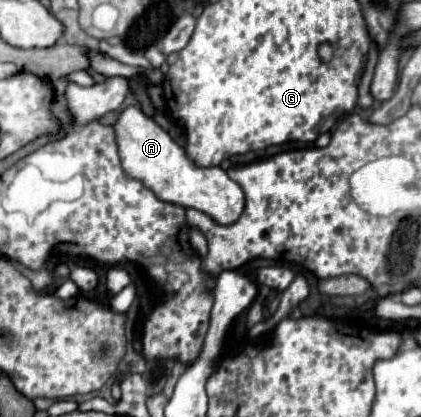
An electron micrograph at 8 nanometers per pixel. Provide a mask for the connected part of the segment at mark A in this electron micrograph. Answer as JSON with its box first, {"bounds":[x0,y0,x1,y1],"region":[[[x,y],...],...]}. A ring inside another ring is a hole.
{"bounds":[114,107,244,225],"region":[[[128,107],[114,125],[122,169],[130,179],[142,181],[162,201],[182,207],[194,207],[222,225],[234,223],[244,209],[244,193],[220,167],[198,167],[188,159],[184,149],[154,119],[146,117],[138,107]]]}

